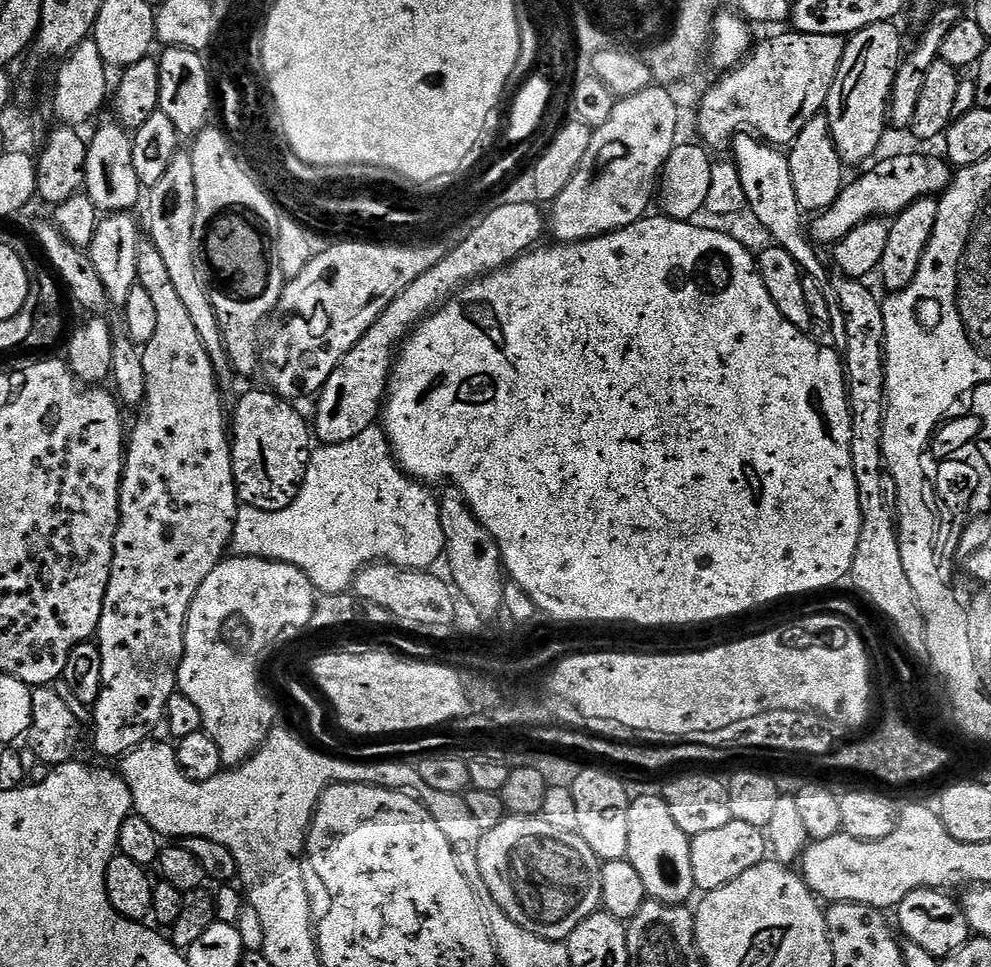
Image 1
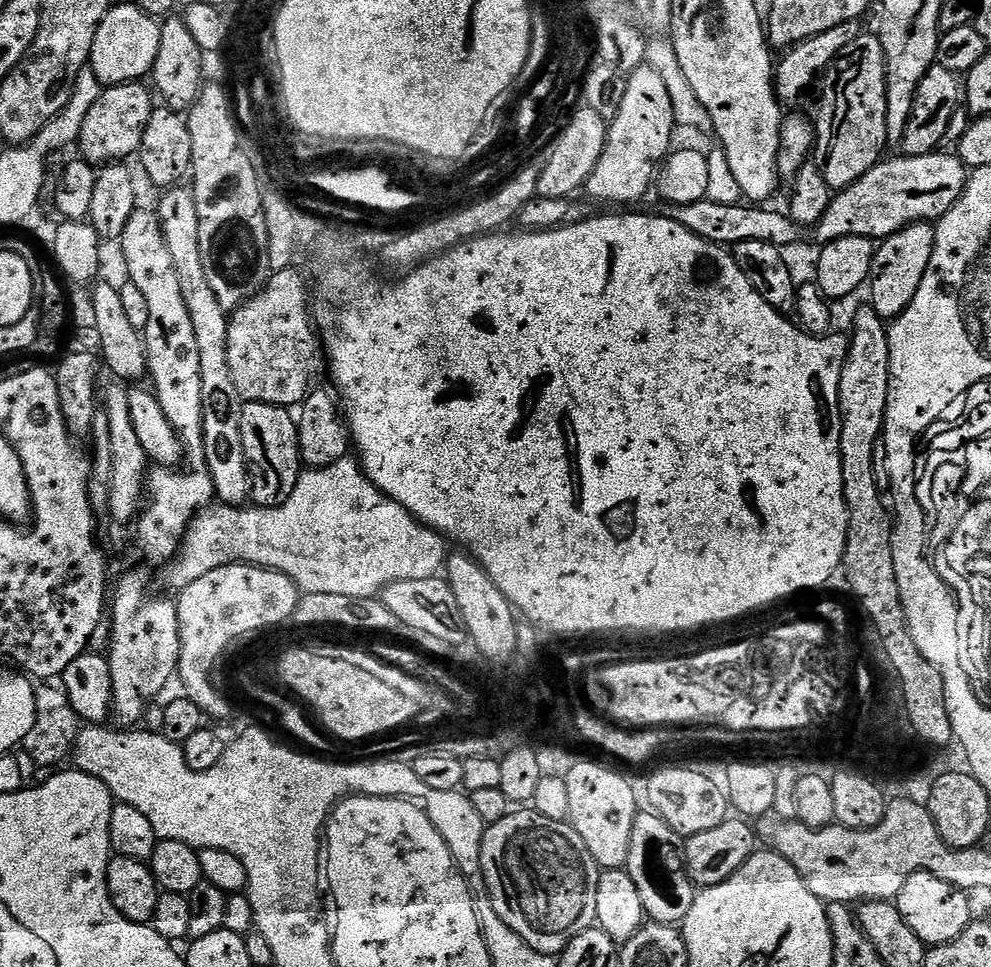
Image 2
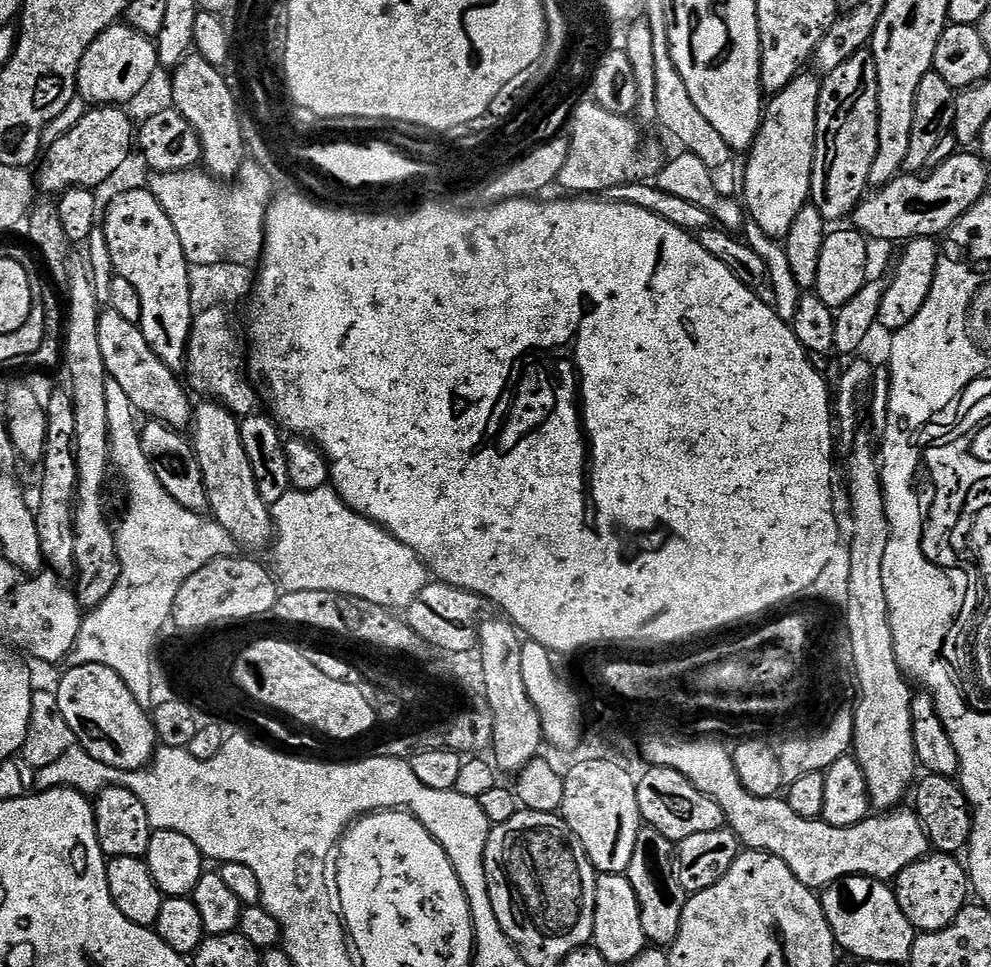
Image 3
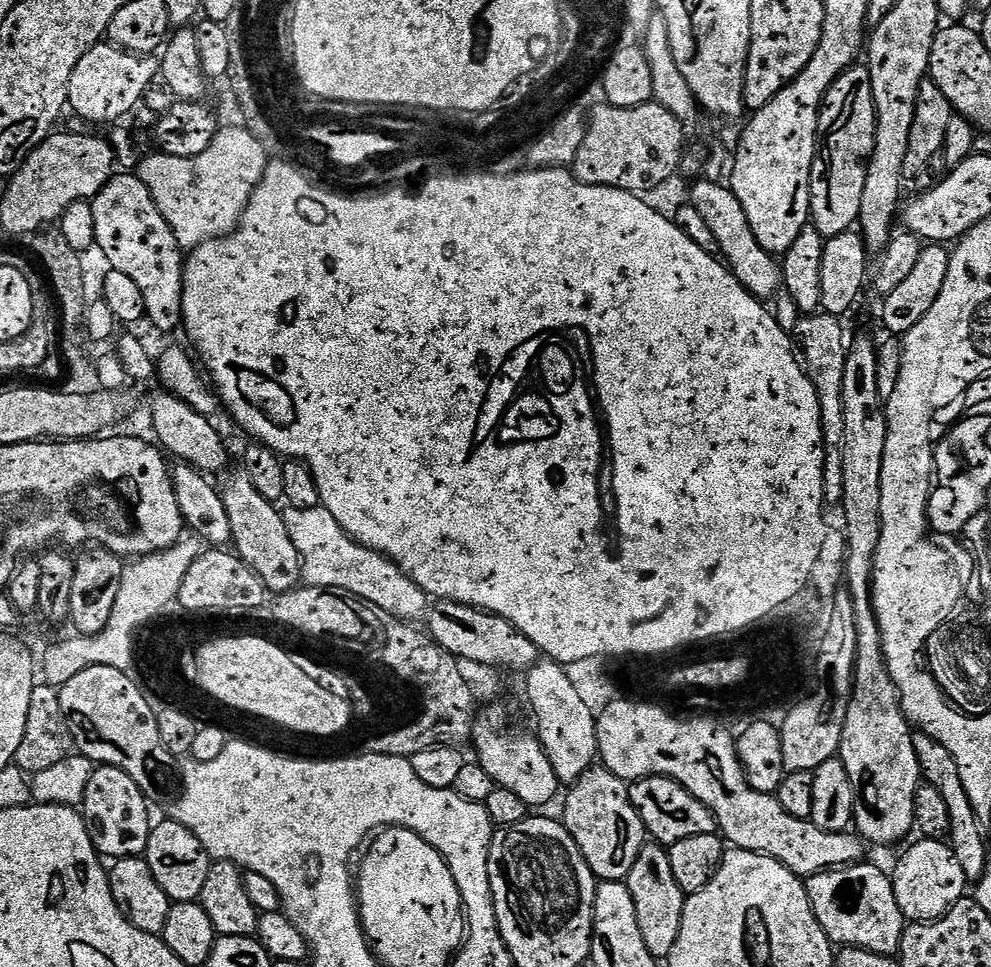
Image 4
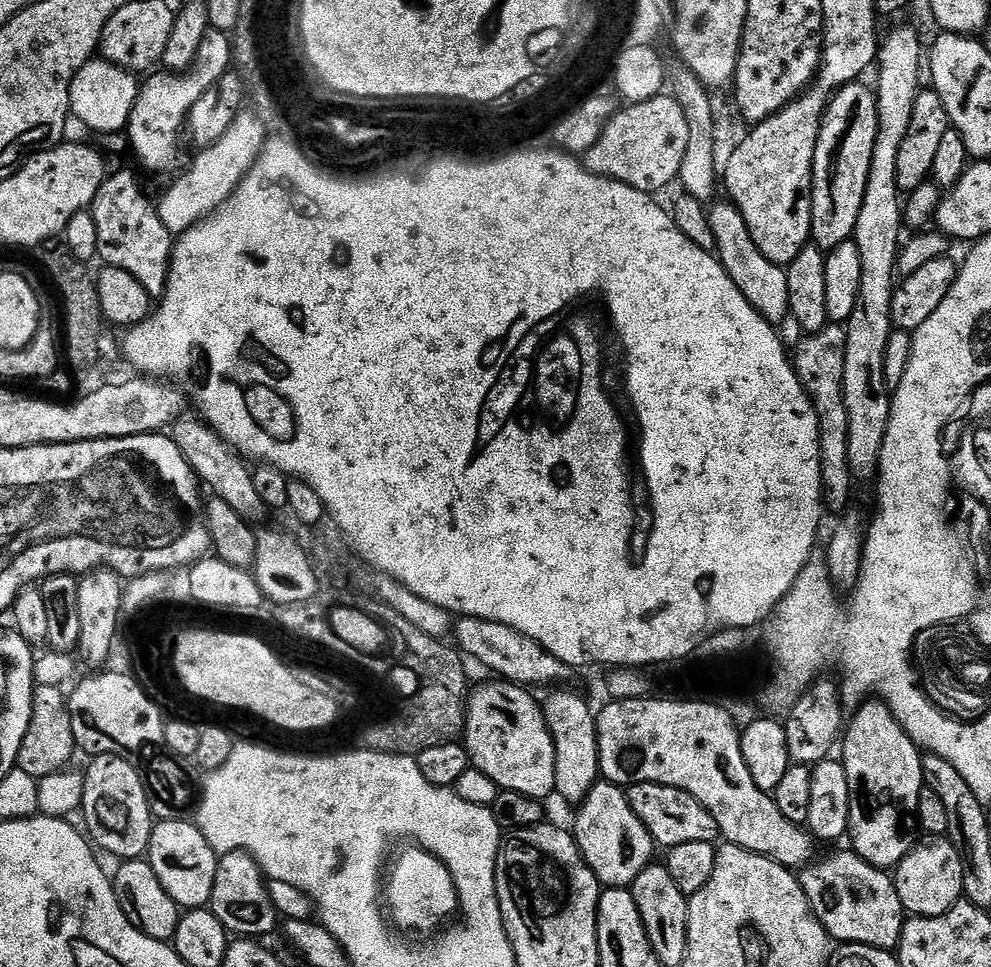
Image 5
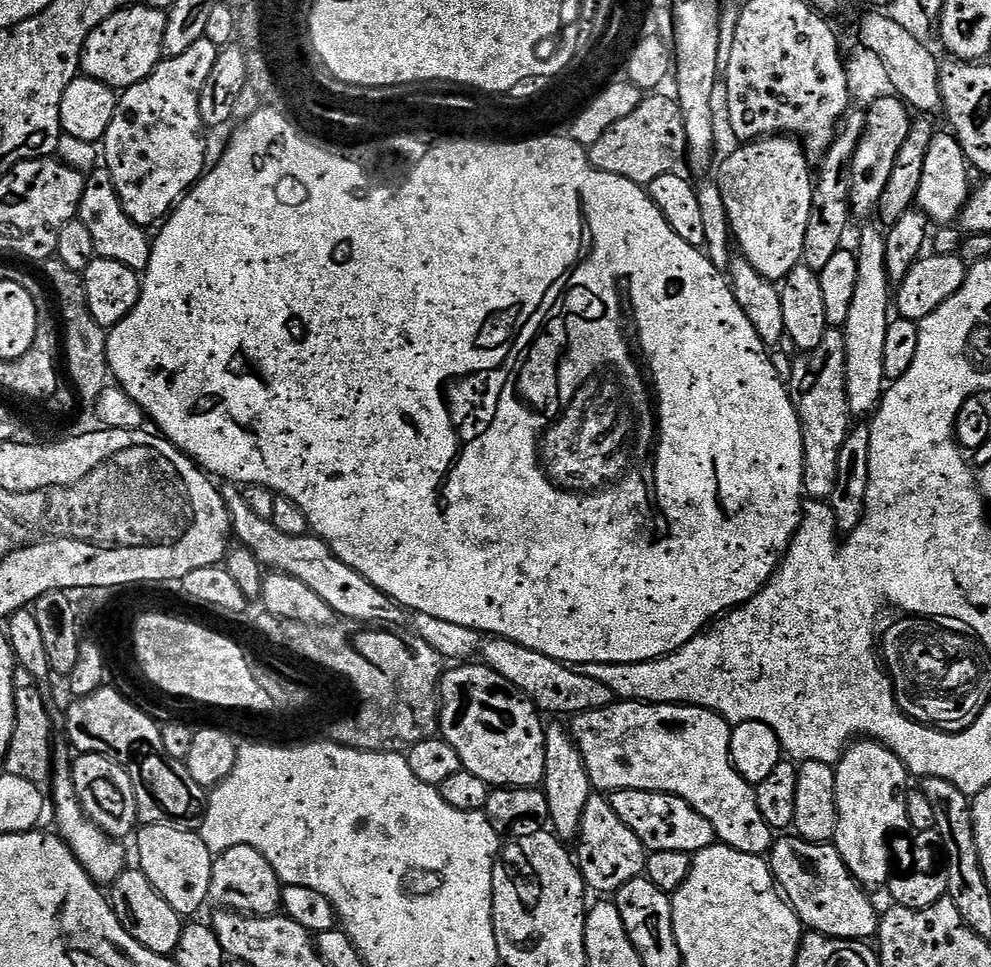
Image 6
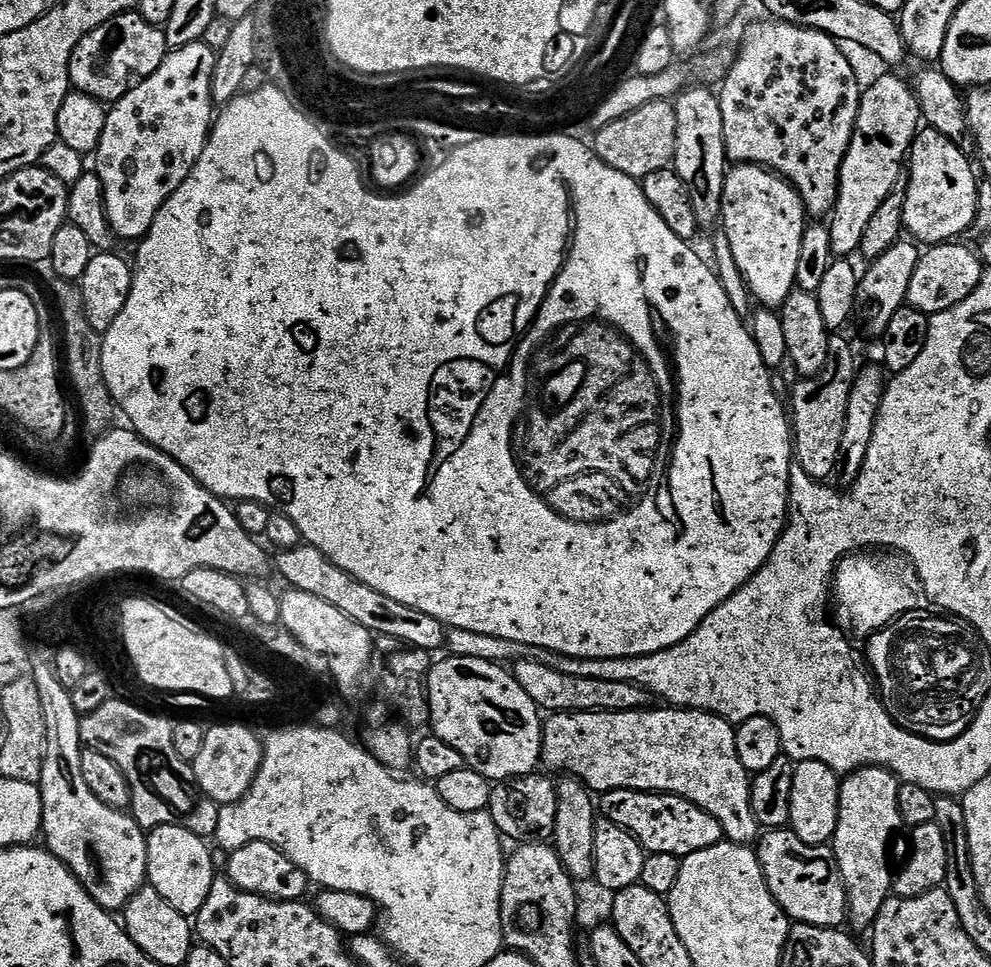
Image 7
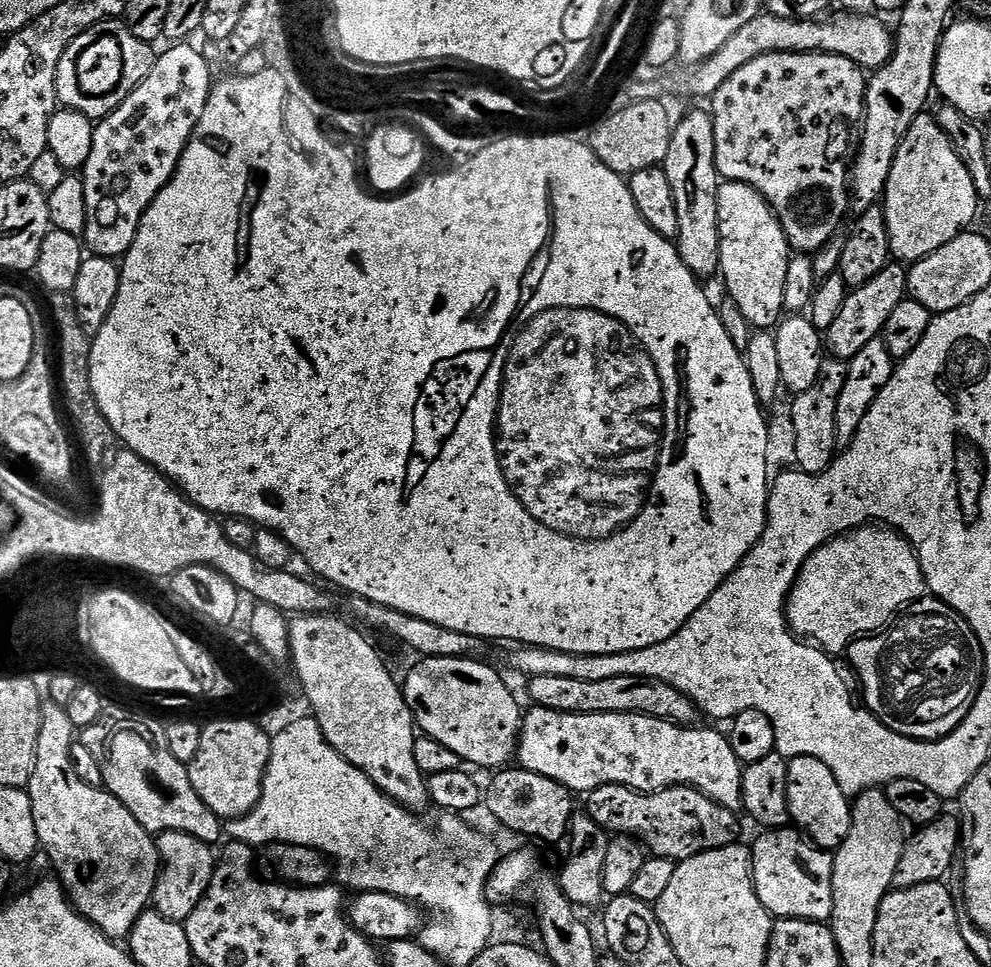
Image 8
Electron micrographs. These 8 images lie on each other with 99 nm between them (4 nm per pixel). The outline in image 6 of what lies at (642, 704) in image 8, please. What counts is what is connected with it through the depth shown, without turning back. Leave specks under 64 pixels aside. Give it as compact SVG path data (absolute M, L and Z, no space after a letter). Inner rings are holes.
M485 639L482 644L482 660L489 668L502 674L506 682L513 684L544 714L561 712L564 718L571 718L582 712L609 708L614 703L614 697L606 682L598 682L598 678L578 674L561 660L555 660L546 654L538 654L538 650L530 650L513 640Z

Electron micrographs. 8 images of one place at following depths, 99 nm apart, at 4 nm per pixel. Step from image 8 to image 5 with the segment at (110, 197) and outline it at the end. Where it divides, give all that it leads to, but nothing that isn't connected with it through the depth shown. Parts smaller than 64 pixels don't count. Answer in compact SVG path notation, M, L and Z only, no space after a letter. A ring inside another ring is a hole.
M209 31L190 67L183 70L160 70L140 84L134 108L130 110L126 137L132 152L148 168L168 172L180 160L180 131L186 128L188 111L233 67L233 41L227 32Z

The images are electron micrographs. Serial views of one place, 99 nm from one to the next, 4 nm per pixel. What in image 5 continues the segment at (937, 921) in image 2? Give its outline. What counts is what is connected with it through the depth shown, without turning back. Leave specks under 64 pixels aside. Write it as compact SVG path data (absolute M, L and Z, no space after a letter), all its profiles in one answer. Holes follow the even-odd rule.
M947 838L925 841L909 850L894 869L898 898L909 917L946 914L964 894L964 858L959 850Z

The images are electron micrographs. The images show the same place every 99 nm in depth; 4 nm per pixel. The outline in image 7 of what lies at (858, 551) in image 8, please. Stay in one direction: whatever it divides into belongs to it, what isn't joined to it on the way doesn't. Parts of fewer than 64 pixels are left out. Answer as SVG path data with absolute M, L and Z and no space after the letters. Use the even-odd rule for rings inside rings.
M863 552L845 556L836 565L836 572L832 579L832 606L835 619L844 620L846 624L854 622L858 630L868 630L868 628L876 628L888 622L900 610L916 610L921 605L919 602L922 598L919 589L908 583L906 571L910 567L905 557L892 552Z

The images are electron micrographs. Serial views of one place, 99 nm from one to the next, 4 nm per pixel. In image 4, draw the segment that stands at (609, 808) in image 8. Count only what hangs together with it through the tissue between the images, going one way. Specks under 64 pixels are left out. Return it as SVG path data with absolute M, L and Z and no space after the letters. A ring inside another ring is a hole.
M645 776L643 780L635 781L629 787L628 793L634 810L638 810L642 818L645 833L661 846L671 846L674 842L682 842L682 838L698 838L698 834L717 834L718 832L716 815L705 804L698 802L698 798L690 794L690 790L686 790L677 780L671 780L669 776Z

